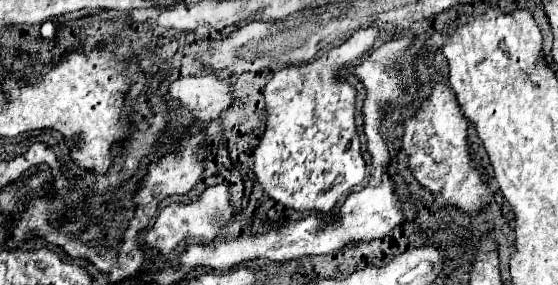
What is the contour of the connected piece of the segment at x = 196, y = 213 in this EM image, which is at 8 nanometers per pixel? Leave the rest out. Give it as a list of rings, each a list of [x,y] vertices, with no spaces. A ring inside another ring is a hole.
[[[212,186],[206,188],[200,200],[192,204],[170,204],[168,208],[160,210],[154,226],[146,232],[146,244],[150,248],[158,248],[158,252],[170,260],[170,254],[186,240],[198,240],[198,242],[212,242],[216,236],[220,236],[224,230],[232,226],[236,220],[236,214],[232,212],[232,206],[228,202],[228,188],[226,186]]]

